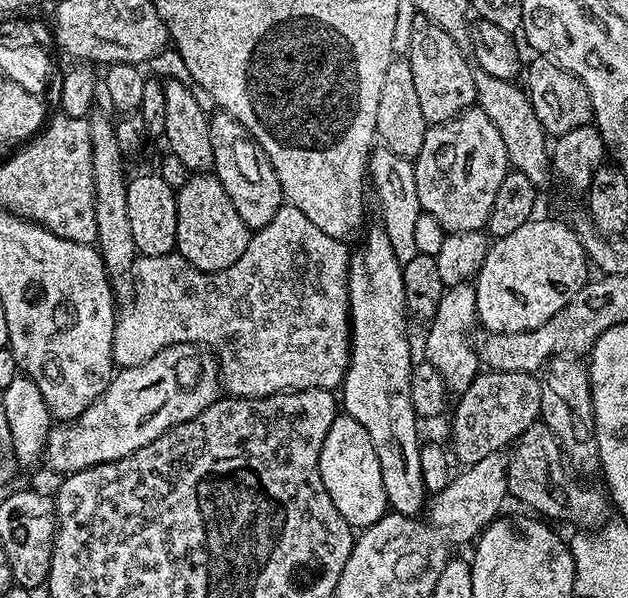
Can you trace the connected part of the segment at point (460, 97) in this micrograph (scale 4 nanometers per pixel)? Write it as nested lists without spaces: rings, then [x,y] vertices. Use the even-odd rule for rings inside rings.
[[[417,18],[408,60],[411,72],[414,73],[414,85],[417,86],[422,115],[430,125],[452,120],[476,103],[475,70],[461,44],[456,43],[438,24],[427,18]]]

